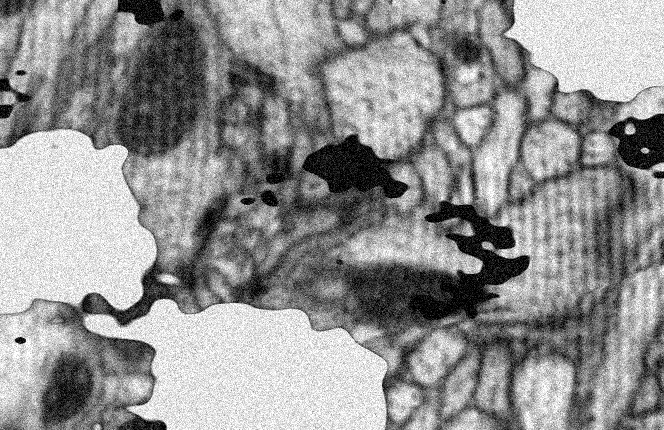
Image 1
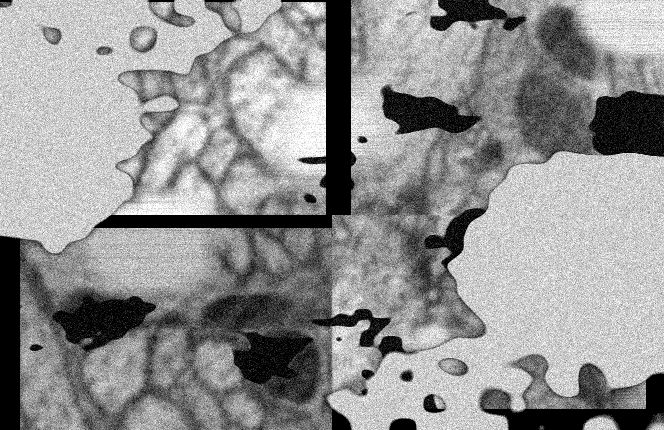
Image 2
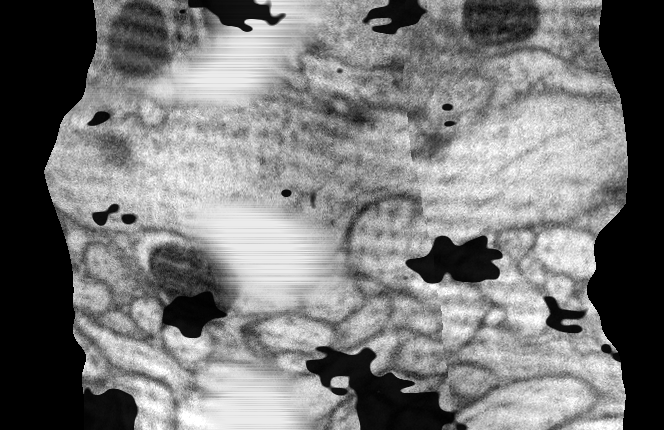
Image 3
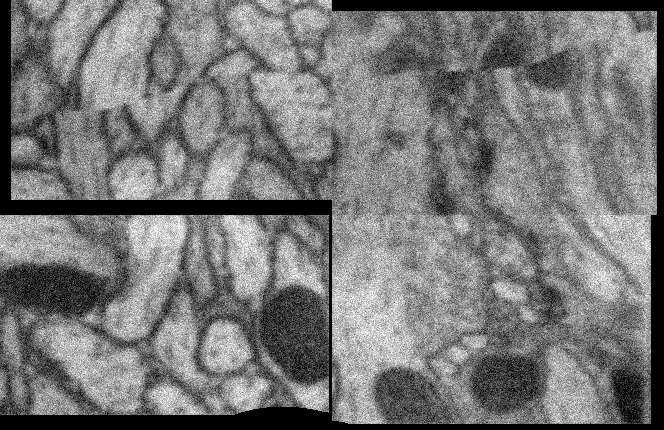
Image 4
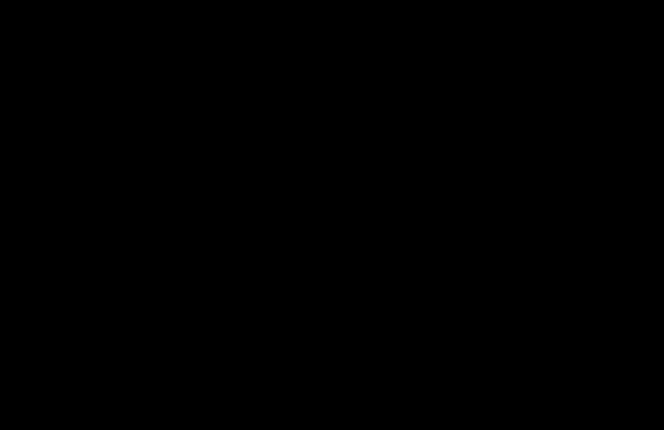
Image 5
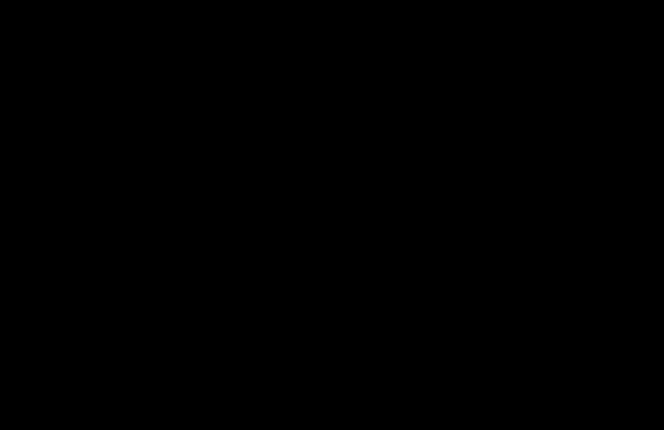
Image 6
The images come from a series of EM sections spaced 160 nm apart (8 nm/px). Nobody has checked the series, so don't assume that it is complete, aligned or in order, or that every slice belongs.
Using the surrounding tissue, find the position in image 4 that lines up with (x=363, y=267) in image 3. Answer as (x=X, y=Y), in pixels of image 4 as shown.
(x=300, y=138)

